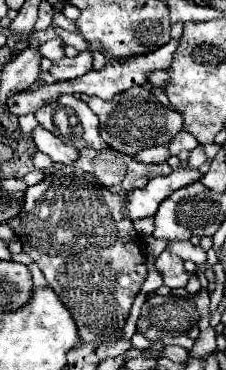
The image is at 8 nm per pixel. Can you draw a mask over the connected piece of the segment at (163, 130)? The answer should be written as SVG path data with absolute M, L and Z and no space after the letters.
M142 86L120 92L112 100L100 100L92 96L88 98L88 106L100 118L104 142L120 154L134 156L136 152L150 146L166 146L182 130L182 114L162 106L156 96Z

